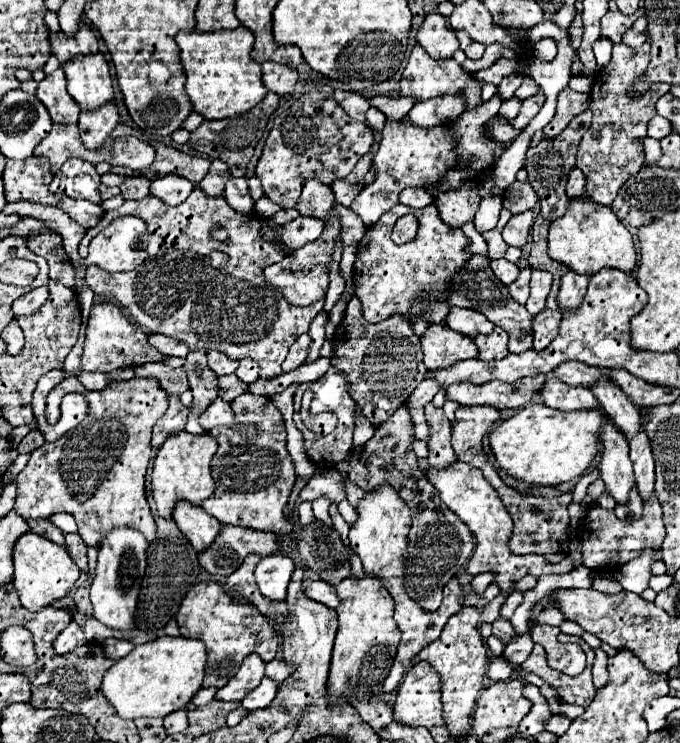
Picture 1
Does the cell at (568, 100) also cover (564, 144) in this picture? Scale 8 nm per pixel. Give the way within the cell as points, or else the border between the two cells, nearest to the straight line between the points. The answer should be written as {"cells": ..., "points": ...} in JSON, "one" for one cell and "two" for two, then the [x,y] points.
{"cells":"two","points":[[544,139],[553,140],[560,136],[564,128],[572,121],[572,118],[579,116],[582,112],[589,111]]}

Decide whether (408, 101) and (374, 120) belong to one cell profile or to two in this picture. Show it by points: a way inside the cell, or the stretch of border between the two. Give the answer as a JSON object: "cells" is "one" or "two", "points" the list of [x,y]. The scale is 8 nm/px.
{"cells":"two","points":[[371,107],[381,110],[386,115],[387,119]]}

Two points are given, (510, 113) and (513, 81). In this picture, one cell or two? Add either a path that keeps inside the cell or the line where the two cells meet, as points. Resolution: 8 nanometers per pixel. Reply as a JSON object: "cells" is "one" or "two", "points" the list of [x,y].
{"cells":"two","points":[[502,101],[509,100],[510,98],[513,98],[515,96]]}

